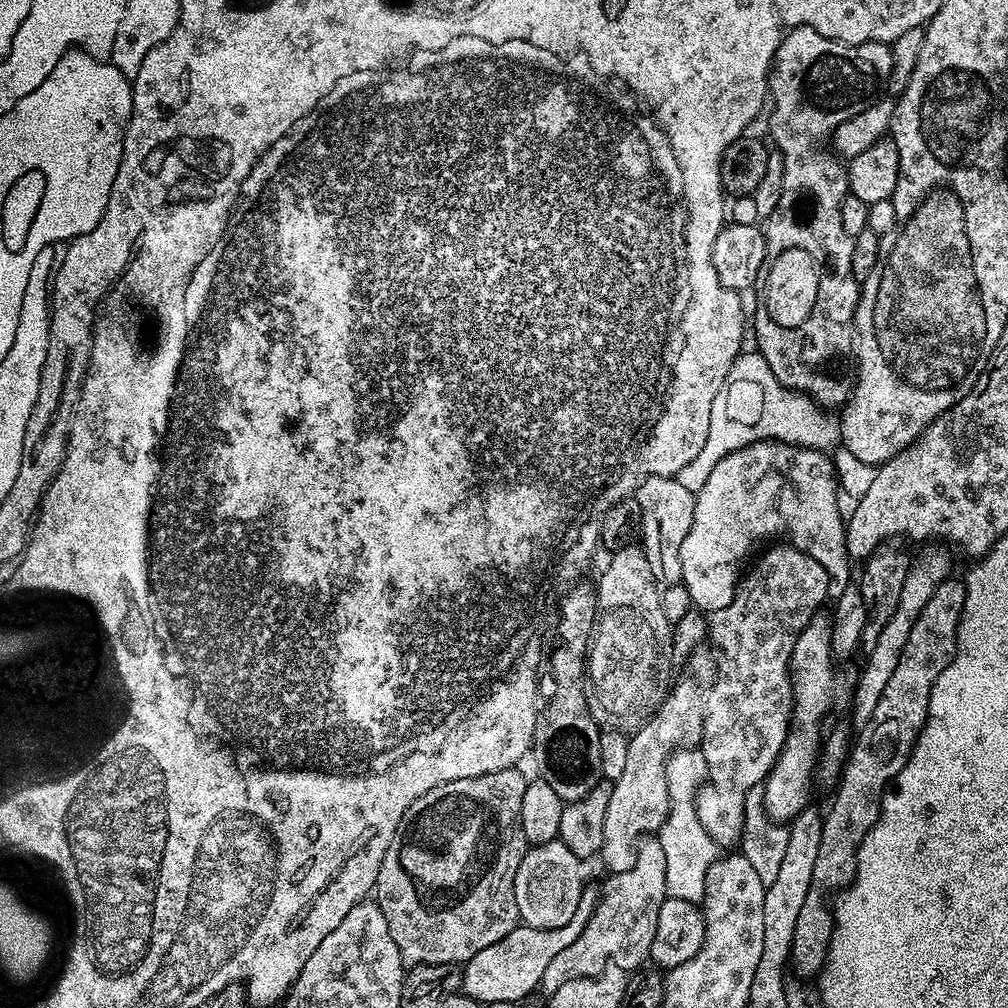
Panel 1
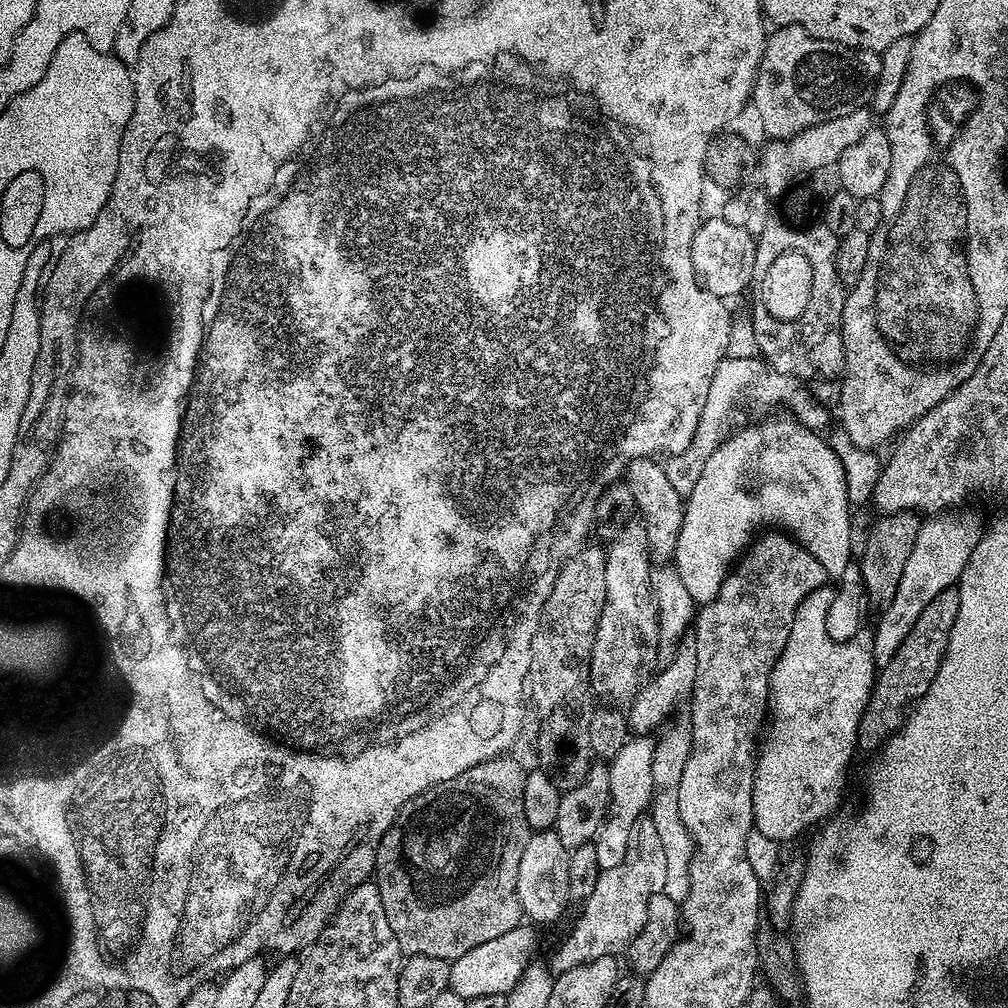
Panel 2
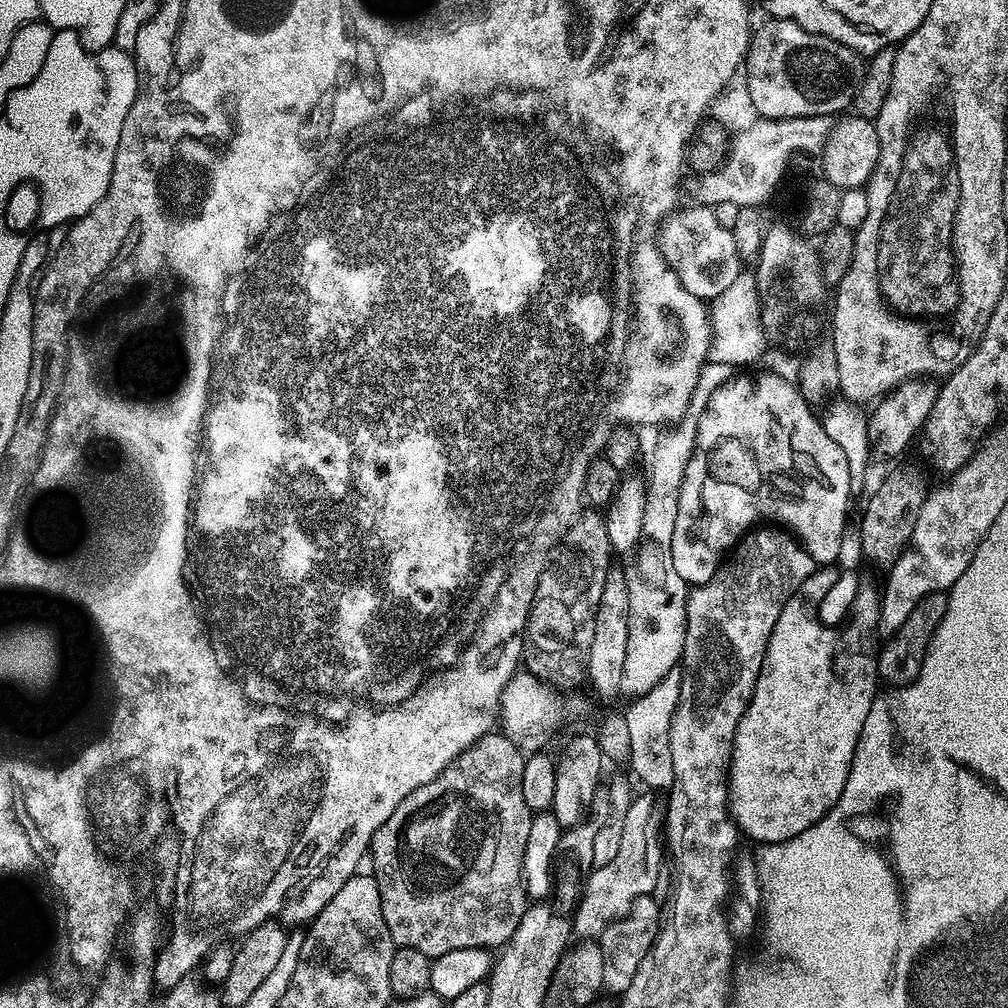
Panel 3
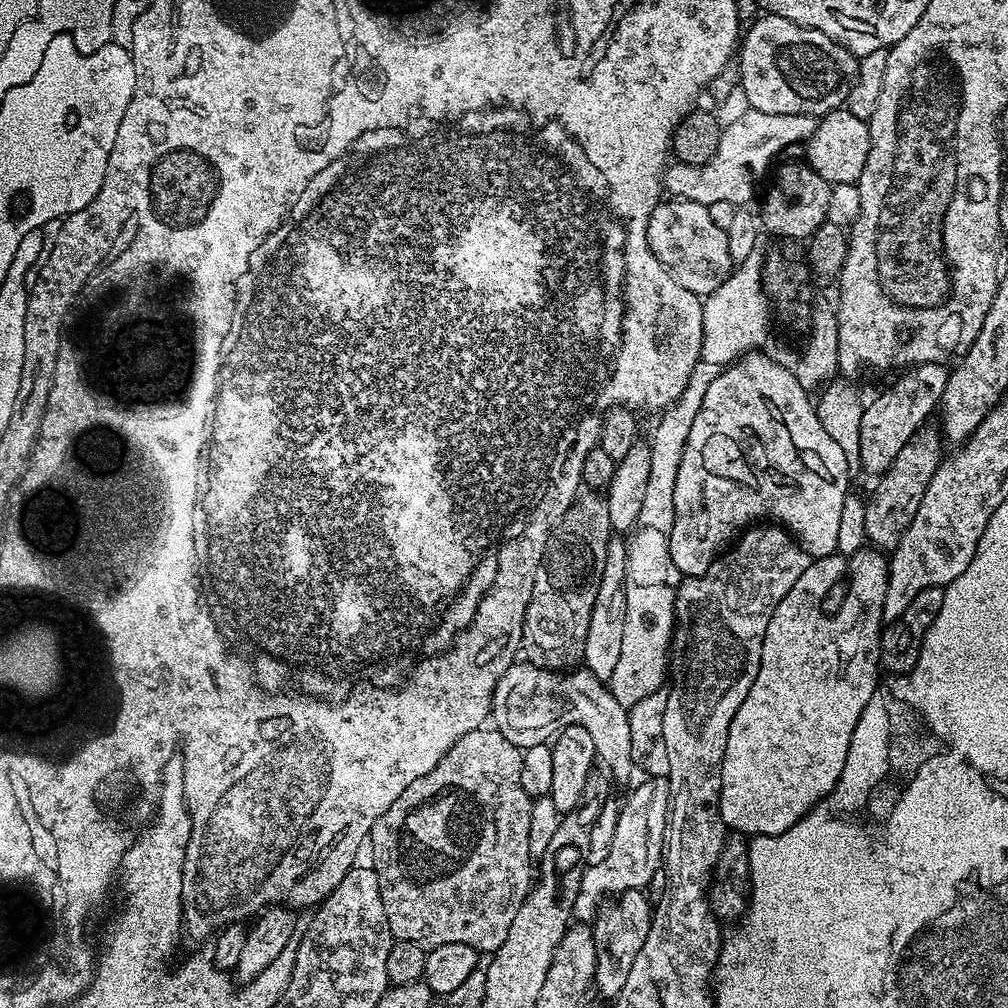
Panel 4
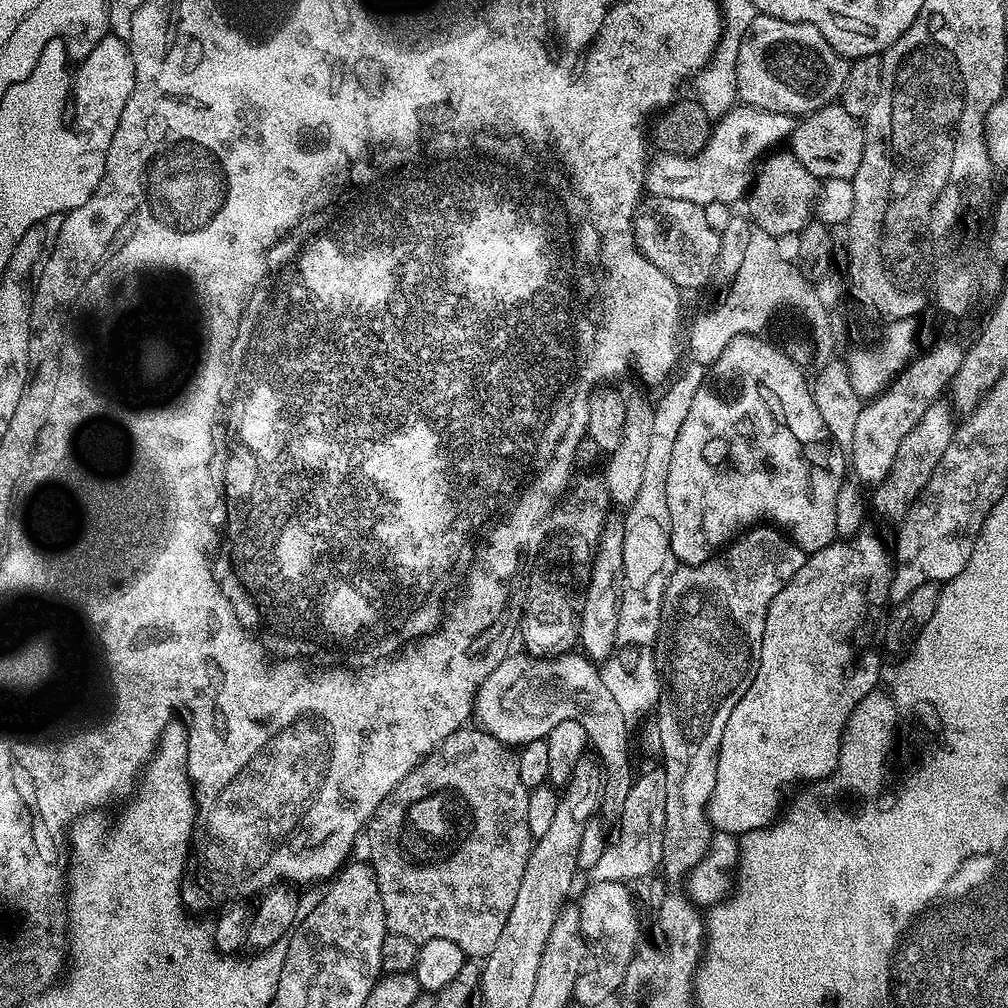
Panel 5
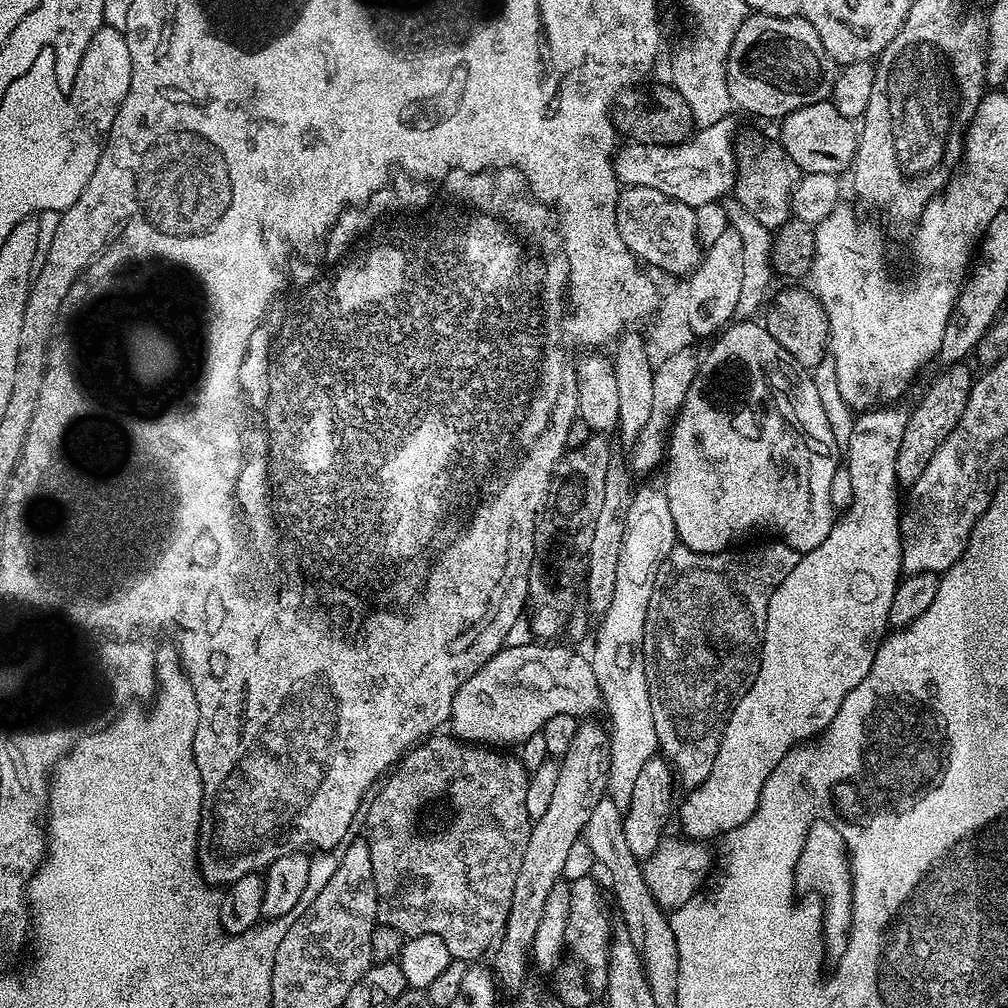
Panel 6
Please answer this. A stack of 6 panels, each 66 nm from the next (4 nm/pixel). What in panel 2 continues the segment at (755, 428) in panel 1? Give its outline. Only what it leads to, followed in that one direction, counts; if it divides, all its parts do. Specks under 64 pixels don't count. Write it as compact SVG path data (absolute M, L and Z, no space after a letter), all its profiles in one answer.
M725 355L720 361L718 370L714 370L714 378L709 380L708 387L710 394L706 394L706 406L702 408L702 418L698 422L696 439L689 448L679 453L678 458L669 459L672 461L666 464L667 471L673 477L679 478L684 468L690 467L691 464L699 466L706 458L710 458L717 444L725 439L724 427L728 424L728 412L734 411L743 400L752 408L772 408L775 404L788 404L787 411L801 424L813 430L824 430L828 424L829 409L816 401L813 393L803 383L797 382L792 376L783 376L781 372L774 371L764 363L763 359L756 356L734 358Z

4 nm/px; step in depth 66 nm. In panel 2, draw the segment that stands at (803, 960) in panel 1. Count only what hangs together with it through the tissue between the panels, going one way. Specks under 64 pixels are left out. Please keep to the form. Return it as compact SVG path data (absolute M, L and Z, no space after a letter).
M955 587L942 590L942 594L937 594L926 606L926 610L918 614L918 622L914 622L910 634L906 634L906 642L898 646L892 661L879 669L876 687L872 690L868 709L864 711L860 723L858 744L861 749L879 749L885 737L893 730L899 729L910 705L922 699L926 690L930 690L930 682L934 682L938 666L948 649L954 618L958 618L958 591Z

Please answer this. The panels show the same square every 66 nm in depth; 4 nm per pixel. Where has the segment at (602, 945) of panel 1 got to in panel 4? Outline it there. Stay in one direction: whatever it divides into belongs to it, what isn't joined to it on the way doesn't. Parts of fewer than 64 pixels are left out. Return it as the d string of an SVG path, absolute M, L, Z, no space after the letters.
M644 778L644 781L625 798L624 804L619 805L617 830L614 832L614 840L606 860L601 865L585 867L584 877L572 907L573 917L580 922L591 921L605 903L604 896L616 898L625 892L647 889L646 886L655 878L656 871L661 871L662 868L666 829L668 781L664 778Z

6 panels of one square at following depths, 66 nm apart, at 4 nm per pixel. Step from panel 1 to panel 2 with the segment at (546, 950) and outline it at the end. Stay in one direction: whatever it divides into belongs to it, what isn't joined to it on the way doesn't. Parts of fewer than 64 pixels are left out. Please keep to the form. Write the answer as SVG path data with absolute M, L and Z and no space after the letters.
M521 926L502 934L502 938L494 938L490 942L482 942L482 946L474 946L474 950L466 950L449 966L448 987L454 994L461 996L466 1002L478 996L503 997L522 978L528 965L533 963L536 952L536 936L527 926Z

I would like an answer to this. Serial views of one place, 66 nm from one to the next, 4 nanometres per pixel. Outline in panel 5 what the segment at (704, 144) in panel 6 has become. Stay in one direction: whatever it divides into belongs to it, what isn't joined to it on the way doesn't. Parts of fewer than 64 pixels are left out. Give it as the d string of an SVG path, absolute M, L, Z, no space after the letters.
M746 103L734 106L713 123L710 138L701 152L693 156L675 156L666 152L657 155L657 160L645 167L647 195L680 198L703 206L710 202L735 205L735 200L749 191L758 161L769 150L775 149L779 140L787 141L793 127L793 117L786 114L751 108Z

